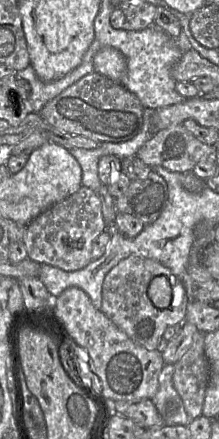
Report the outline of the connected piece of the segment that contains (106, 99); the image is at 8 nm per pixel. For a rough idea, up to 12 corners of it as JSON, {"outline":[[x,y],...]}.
{"outline":[[93,72],[39,112],[52,127],[103,143],[142,129],[145,108]]}

